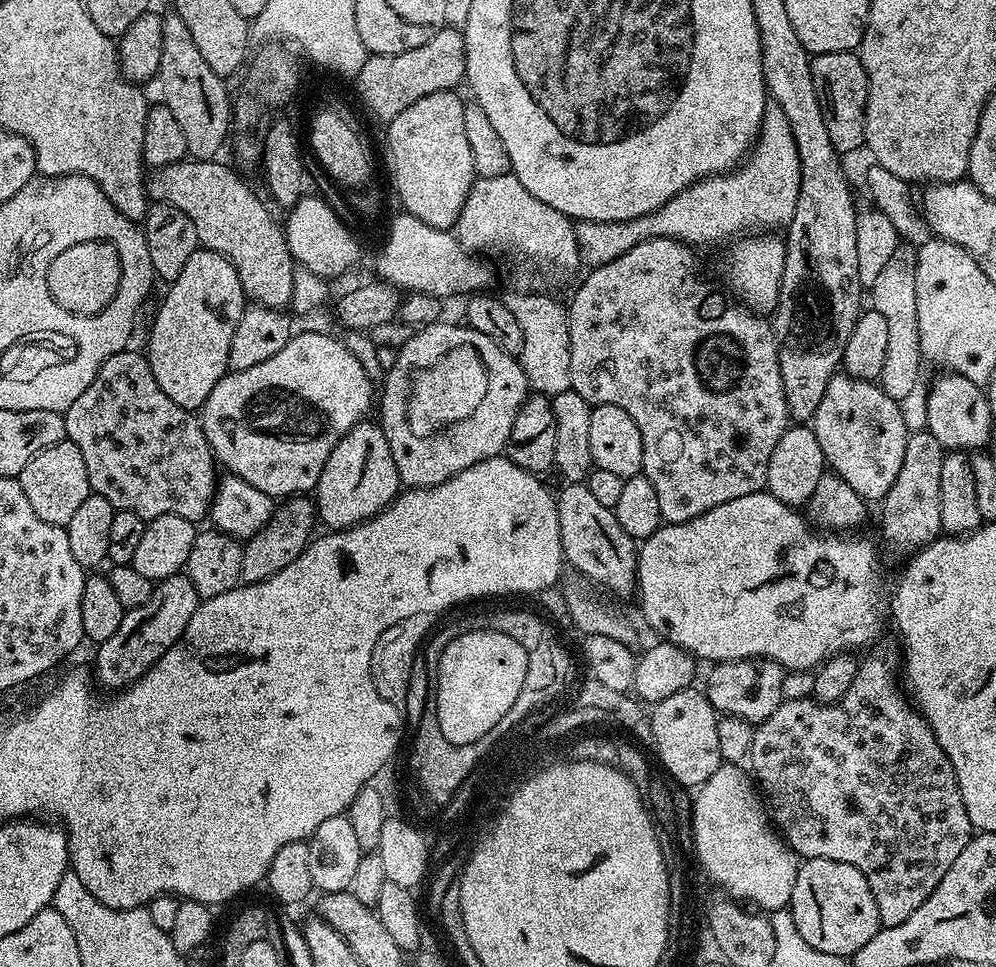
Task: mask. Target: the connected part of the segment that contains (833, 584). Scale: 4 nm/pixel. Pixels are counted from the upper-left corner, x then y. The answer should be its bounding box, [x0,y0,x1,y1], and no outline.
[636,490,880,672]

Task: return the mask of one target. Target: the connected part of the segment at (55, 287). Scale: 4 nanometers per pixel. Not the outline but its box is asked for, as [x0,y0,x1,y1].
[47,240,121,316]

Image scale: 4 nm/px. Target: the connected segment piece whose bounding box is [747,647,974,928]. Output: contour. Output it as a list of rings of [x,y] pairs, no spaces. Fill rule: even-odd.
[[[879,648],[872,650],[877,652],[869,651],[867,653],[869,656],[864,661],[862,659],[859,661],[854,682],[850,682],[850,690],[846,690],[846,694],[842,694],[842,698],[833,704],[821,704],[815,698],[781,702],[778,710],[770,714],[770,718],[755,725],[754,742],[748,751],[747,763],[766,801],[771,823],[778,829],[788,847],[804,860],[830,858],[834,862],[846,862],[854,866],[854,870],[862,870],[866,882],[870,882],[874,902],[878,902],[881,925],[889,928],[906,922],[906,918],[910,918],[910,914],[914,914],[914,910],[918,910],[918,906],[922,906],[922,902],[926,902],[926,898],[934,894],[938,882],[942,882],[942,877],[946,875],[946,870],[950,870],[958,854],[962,854],[962,850],[966,850],[966,846],[972,841],[974,829],[966,814],[966,806],[962,802],[962,794],[958,790],[958,782],[954,774],[954,766],[950,766],[950,758],[946,758],[942,746],[938,746],[938,738],[934,738],[934,730],[930,730],[926,718],[906,695],[898,679],[897,649],[895,652],[892,648]]]

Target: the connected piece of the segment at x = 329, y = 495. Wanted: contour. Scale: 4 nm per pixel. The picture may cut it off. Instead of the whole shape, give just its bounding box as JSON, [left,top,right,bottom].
[314,418,402,530]

